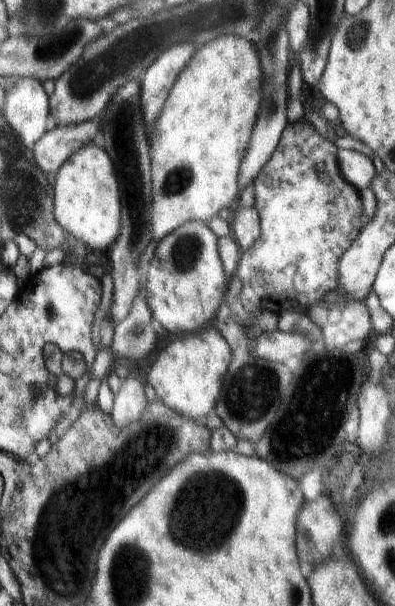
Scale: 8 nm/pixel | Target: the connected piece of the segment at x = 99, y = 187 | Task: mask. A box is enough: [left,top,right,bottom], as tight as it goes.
[53,143,121,251]

